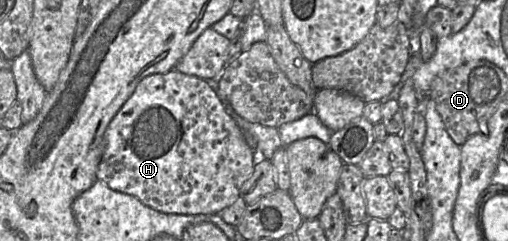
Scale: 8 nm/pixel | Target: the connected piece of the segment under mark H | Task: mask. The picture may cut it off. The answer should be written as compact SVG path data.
M173 69L166 73L153 74L143 78L130 98L113 117L104 134L104 150L96 175L97 180L103 181L112 190L132 195L146 206L162 213L182 215L220 214L240 196L243 184L252 176L255 169L254 154L255 151L248 145L244 132L228 114L219 94L210 87L208 82Z

